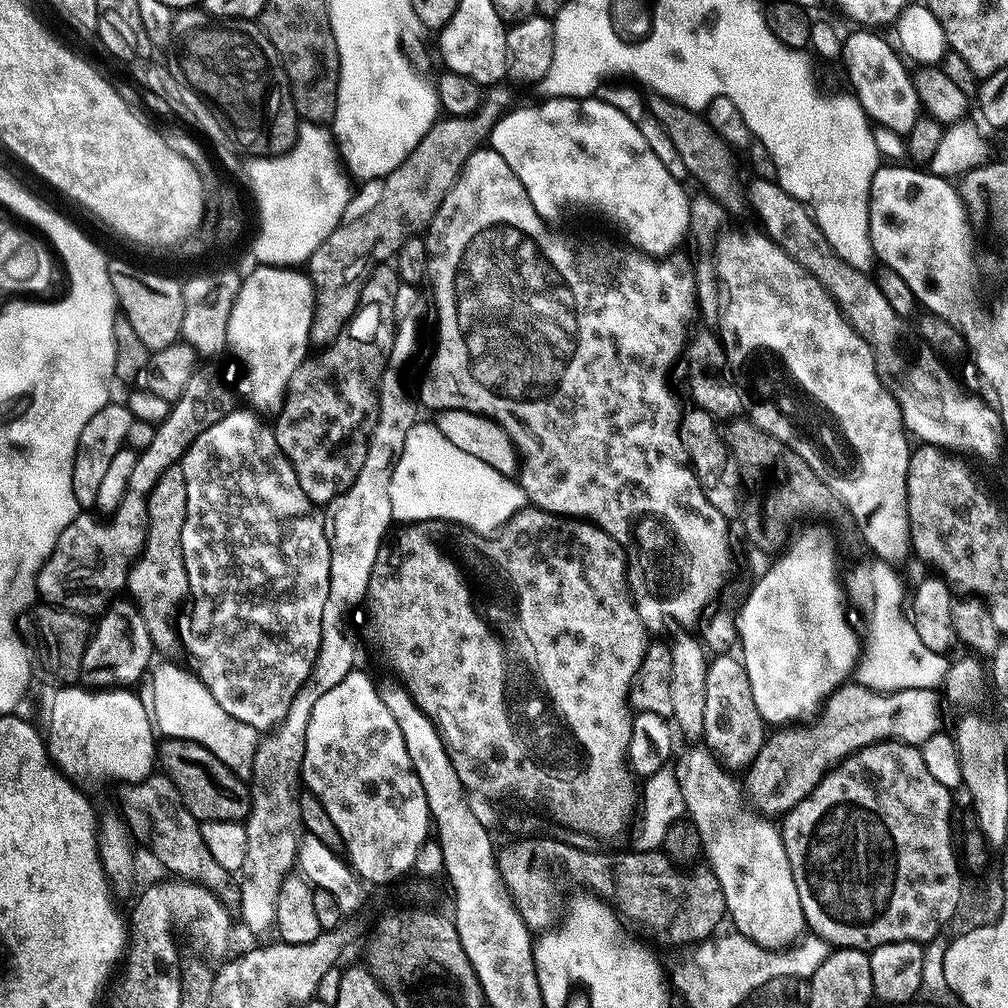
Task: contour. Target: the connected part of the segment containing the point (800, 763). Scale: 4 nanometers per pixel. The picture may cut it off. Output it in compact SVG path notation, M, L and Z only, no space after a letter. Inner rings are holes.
M846 682L831 691L827 697L818 694L812 703L812 713L803 722L796 722L781 727L765 739L759 754L749 765L751 768L780 768L776 776L784 776L788 784L800 784L800 797L805 799L816 788L818 782L834 765L845 757L852 755L866 745L880 743L883 740L898 740L912 747L923 746L928 739L939 731L940 710L938 708L939 694L935 689L911 688L910 690L894 691L892 693L876 692L863 683Z

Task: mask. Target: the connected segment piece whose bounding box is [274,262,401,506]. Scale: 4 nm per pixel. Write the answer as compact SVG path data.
M385 262L373 270L362 290L362 303L353 314L352 321L331 344L321 347L317 356L309 355L298 366L298 370L294 370L282 410L275 417L274 431L278 446L294 466L294 474L298 474L302 490L317 506L327 506L336 496L341 496L352 485L354 478L358 478L362 462L366 462L368 439L376 425L376 411L380 405L380 379L388 364L388 352L398 335L394 294L400 284L400 278L391 263Z

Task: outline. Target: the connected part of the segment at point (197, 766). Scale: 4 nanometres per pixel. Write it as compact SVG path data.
M161 739L158 744L158 764L163 775L174 782L182 794L186 810L201 822L244 822L252 812L252 793L249 785L236 776L223 762L198 742Z

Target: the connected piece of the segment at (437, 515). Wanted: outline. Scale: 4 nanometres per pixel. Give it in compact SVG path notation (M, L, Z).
M418 422L406 434L406 442L402 446L402 454L394 466L394 474L390 478L390 510L393 521L414 520L410 522L440 522L449 520L452 524L461 524L464 528L476 532L472 534L496 534L516 512L526 507L524 489L511 476L498 474L494 466L486 466L486 462L458 450L446 439L446 434L436 428L435 423Z

